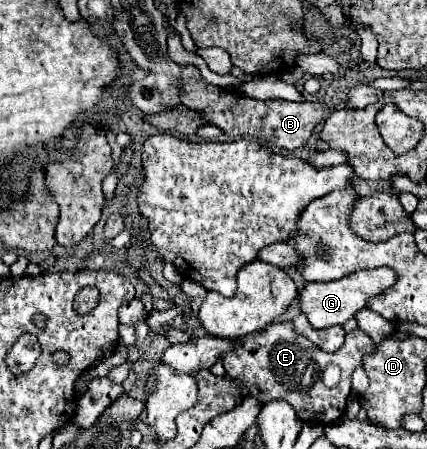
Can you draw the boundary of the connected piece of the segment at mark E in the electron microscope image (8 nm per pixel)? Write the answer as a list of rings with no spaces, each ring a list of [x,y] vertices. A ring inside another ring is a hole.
[[[282,321],[272,323],[268,329],[256,335],[234,339],[234,349],[224,353],[222,361],[228,377],[242,381],[248,387],[248,393],[262,405],[270,399],[284,399],[296,409],[296,415],[302,421],[328,425],[344,417],[352,373],[358,365],[362,365],[364,355],[372,351],[376,351],[376,343],[362,329],[350,331],[346,335],[346,343],[336,353],[326,353],[306,337],[298,335],[290,321]],[[330,363],[338,365],[342,371],[340,383],[332,389],[322,383],[322,373]]]

